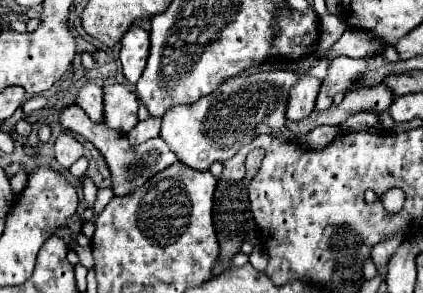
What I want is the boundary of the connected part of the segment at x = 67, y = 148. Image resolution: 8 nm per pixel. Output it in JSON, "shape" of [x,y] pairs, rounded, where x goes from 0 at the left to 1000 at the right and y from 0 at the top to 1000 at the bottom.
{"shape":[[[149,451],[130,485],[130,532],[149,573],[163,573],[196,532],[196,498],[173,471],[173,457]]]}

